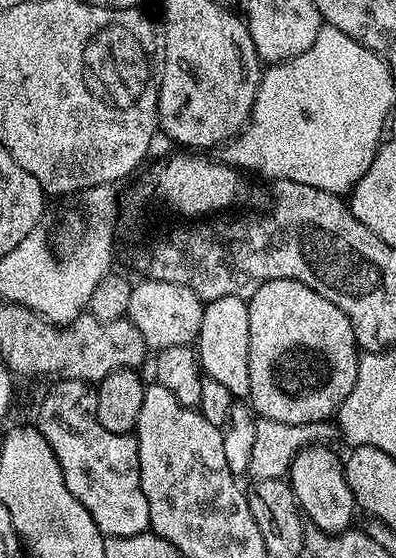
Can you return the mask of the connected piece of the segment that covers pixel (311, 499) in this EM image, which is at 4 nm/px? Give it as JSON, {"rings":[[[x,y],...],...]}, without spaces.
{"rings":[[[327,443],[310,444],[294,458],[290,483],[300,511],[307,521],[320,531],[331,534],[345,532],[353,527],[352,519],[358,516],[356,499],[344,477],[343,459]]]}

